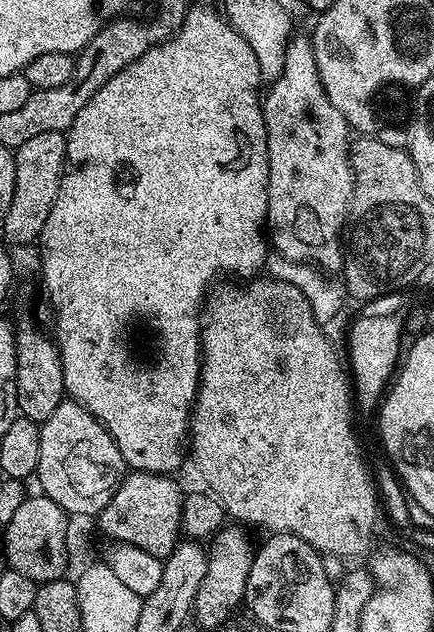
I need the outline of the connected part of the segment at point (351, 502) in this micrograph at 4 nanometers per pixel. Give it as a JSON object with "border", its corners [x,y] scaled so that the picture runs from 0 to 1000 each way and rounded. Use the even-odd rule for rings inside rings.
{"border":[[[585,438],[565,449],[567,460],[558,454],[502,454],[491,456],[488,465],[482,468],[479,478],[470,486],[470,503],[461,511],[461,562],[465,571],[465,590],[456,601],[456,630],[442,646],[442,661],[438,665],[438,679],[433,684],[433,704],[442,707],[447,726],[465,737],[465,752],[484,763],[482,775],[495,790],[509,796],[512,804],[521,809],[523,816],[532,823],[546,824],[551,829],[588,828],[594,834],[615,834],[615,842],[673,843],[682,850],[691,850],[700,856],[710,856],[710,862],[719,862],[744,880],[758,878],[834,878],[850,873],[857,866],[857,856],[834,856],[834,831],[825,831],[825,731],[839,725],[839,715],[825,709],[825,695],[816,690],[816,657],[806,652],[806,638],[811,644],[811,606],[802,598],[800,582],[779,570],[779,562],[770,557],[770,549],[760,544],[760,536],[749,530],[744,513],[728,508],[728,502],[719,495],[719,483],[710,483],[710,470],[700,470],[700,464],[691,464],[691,457],[682,457],[682,451],[664,451],[664,445],[624,438],[624,441],[604,441],[606,438]]]}

